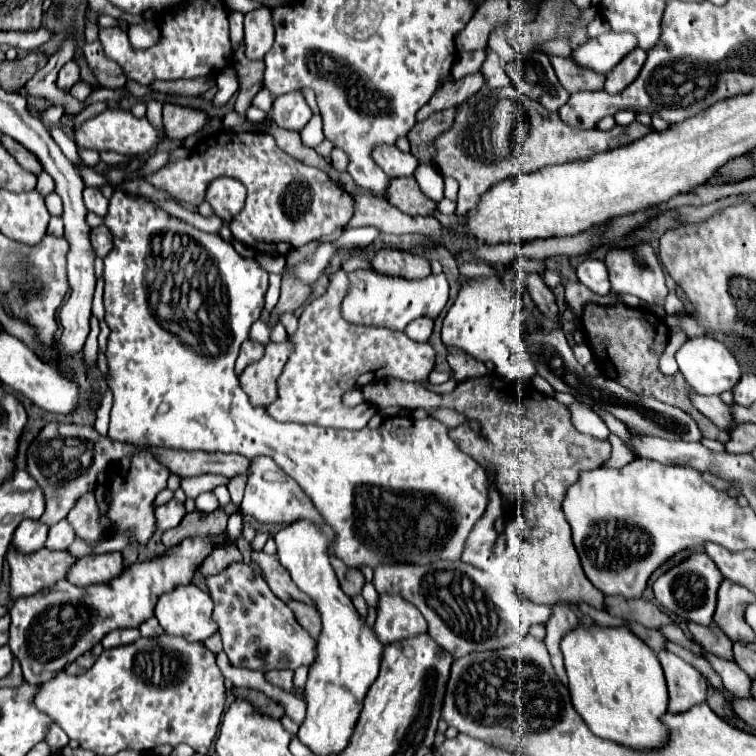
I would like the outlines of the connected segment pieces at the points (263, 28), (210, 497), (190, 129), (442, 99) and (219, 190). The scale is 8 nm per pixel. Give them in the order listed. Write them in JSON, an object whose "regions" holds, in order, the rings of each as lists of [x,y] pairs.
{"regions":[[[[256,8],[246,14],[246,56],[250,60],[262,60],[262,56],[274,44],[274,24],[270,8]]],[[[204,492],[196,498],[196,510],[200,510],[200,512],[214,512],[214,510],[218,510],[218,506],[220,504],[212,492]]],[[[164,104],[162,116],[164,116],[166,138],[174,140],[174,142],[186,140],[188,136],[200,132],[202,126],[206,124],[206,114],[204,112],[174,106],[174,104]]],[[[474,72],[474,78],[472,78],[472,74],[468,74],[468,76],[460,78],[460,80],[454,80],[454,82],[444,84],[444,86],[432,96],[432,100],[418,112],[418,120],[424,120],[426,116],[430,116],[430,112],[458,106],[462,100],[466,100],[468,96],[472,96],[474,92],[478,92],[482,86],[484,86],[484,76],[482,76],[482,72]]],[[[218,178],[210,184],[206,200],[214,208],[216,216],[225,222],[230,222],[240,210],[246,200],[246,188],[238,180],[230,178]]]]}

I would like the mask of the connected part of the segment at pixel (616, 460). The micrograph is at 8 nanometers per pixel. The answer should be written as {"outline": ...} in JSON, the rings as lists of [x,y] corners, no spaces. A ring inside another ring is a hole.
{"outline":[[[610,436],[608,438],[608,442],[612,444],[612,456],[610,456],[610,460],[606,462],[606,466],[610,466],[610,468],[622,468],[622,466],[626,466],[626,464],[630,464],[636,456],[634,456],[634,452],[618,438],[618,436]]]}

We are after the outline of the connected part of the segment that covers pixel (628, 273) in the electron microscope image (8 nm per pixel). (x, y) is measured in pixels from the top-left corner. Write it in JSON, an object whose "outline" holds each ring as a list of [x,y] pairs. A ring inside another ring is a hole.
{"outline":[[[642,244],[636,248],[622,248],[622,250],[614,248],[606,254],[604,264],[610,274],[612,290],[616,294],[632,294],[632,296],[638,296],[646,304],[664,306],[664,298],[668,294],[668,288],[664,284],[664,272],[662,272],[656,252],[648,244]]]}

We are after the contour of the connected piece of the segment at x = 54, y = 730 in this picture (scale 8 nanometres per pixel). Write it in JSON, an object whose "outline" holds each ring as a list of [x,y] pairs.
{"outline":[[[52,724],[50,726],[50,732],[48,732],[48,736],[46,736],[46,742],[48,742],[48,746],[50,748],[56,748],[56,750],[62,750],[64,746],[68,746],[68,736],[66,736],[66,732],[58,726],[58,724]]]}

